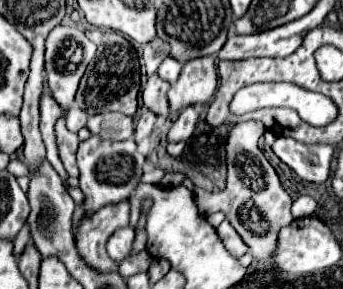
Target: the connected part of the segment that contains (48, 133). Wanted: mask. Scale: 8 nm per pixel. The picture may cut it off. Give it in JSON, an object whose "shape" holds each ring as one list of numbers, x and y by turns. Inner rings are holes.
{"shape":[[44,91,40,97,40,133,42,133,44,145,46,145,46,159,58,171,58,175,62,177,62,181,66,185,68,173,64,171,64,167,60,163,58,149,56,149,56,137,54,137,54,123,56,123,56,117,60,117,60,115,62,115,60,105,52,99,52,95,48,91]]}

